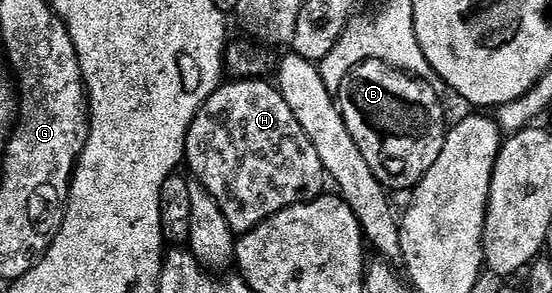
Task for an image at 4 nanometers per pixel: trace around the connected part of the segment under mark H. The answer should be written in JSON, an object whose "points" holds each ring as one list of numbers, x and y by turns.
{"points":[[232,79,229,85,228,82,221,84,196,113,184,141,186,165,192,168,191,176,204,184,208,192,205,194,218,203,222,215,226,215,226,223,236,235,250,232,255,225,261,225,286,207,313,201,325,192,326,174,314,143,306,131,302,131,298,119,294,119,294,111,280,98,277,86,267,85,266,81]]}

